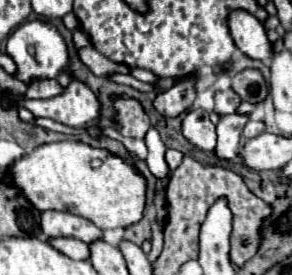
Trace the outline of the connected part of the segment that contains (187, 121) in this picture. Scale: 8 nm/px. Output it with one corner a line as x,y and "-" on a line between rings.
193,109
183,117
183,135
189,143
197,145
203,151
215,151
217,147
217,131
209,119
209,113
203,109

